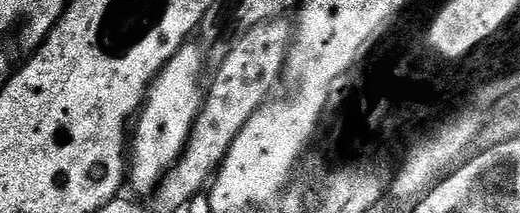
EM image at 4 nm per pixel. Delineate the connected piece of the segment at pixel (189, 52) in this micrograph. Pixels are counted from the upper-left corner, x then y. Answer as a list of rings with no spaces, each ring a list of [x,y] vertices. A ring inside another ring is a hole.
[[[188,42],[154,77],[133,121],[132,135],[128,140],[128,184],[134,187],[135,197],[153,197],[158,183],[182,156],[186,139],[190,136],[194,119],[200,114],[203,103],[202,52],[194,42]]]

